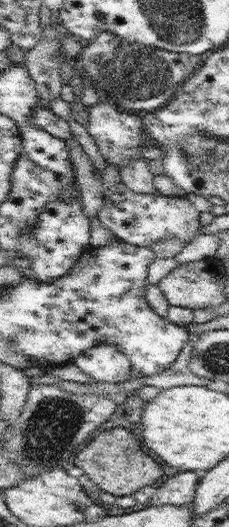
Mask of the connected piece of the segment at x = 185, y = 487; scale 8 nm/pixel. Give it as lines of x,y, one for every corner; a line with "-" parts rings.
183,470
184,474
174,476
157,489
149,499
150,507
161,504
184,506
193,502
199,478
194,471

